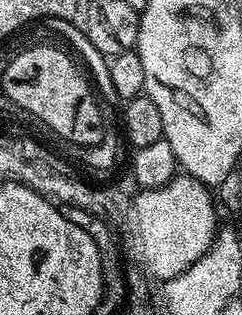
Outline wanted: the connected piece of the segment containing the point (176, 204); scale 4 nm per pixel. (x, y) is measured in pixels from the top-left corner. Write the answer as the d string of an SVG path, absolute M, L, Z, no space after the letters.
M177 174L160 188L142 189L134 197L133 228L139 231L142 263L156 281L173 279L208 252L221 227L215 208L217 210L217 200L212 189L186 174Z

